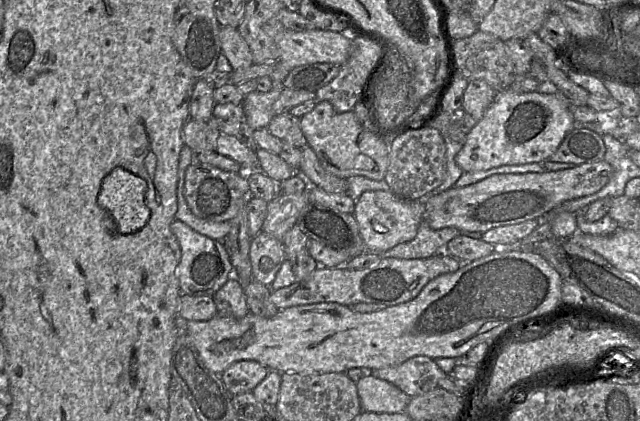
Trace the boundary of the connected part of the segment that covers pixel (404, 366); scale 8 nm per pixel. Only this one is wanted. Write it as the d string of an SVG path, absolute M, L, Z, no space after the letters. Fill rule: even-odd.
M415 356L397 366L371 370L371 375L394 384L409 397L413 398L438 387L439 381L445 378L447 373L437 366L434 359L427 356Z

